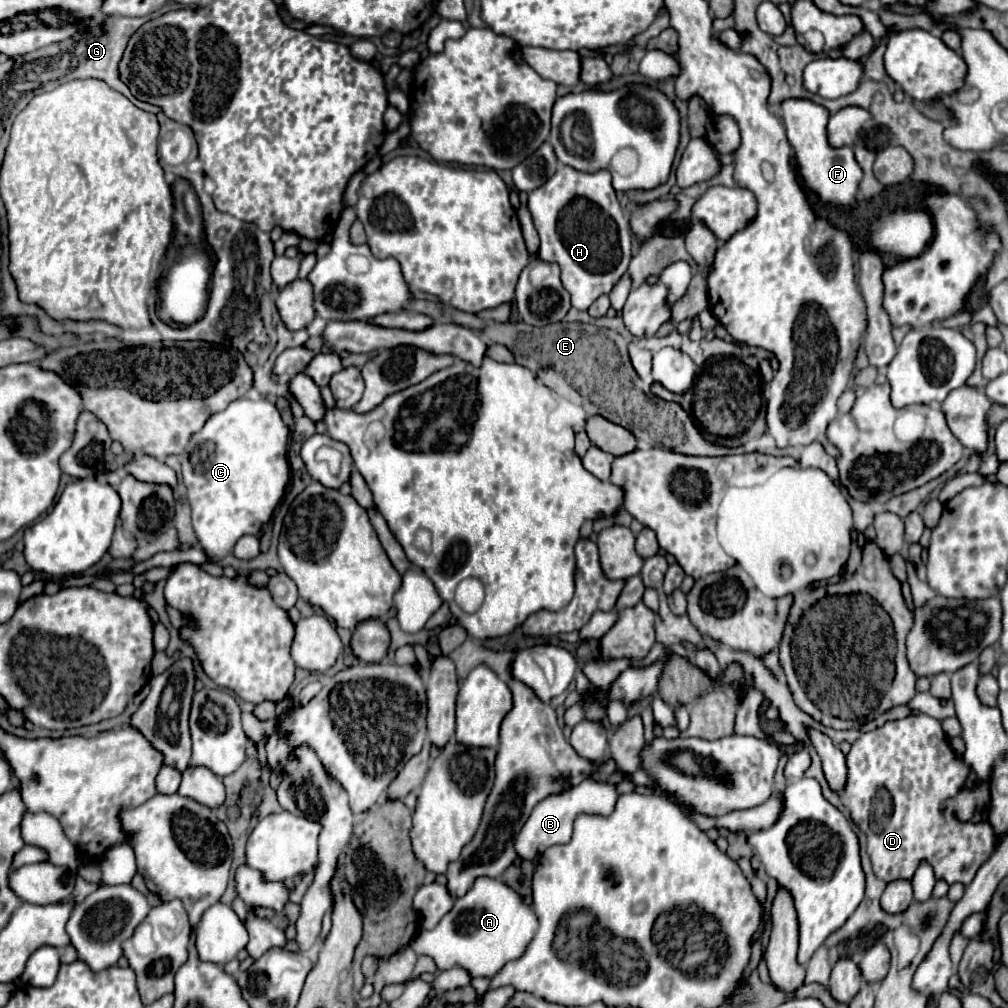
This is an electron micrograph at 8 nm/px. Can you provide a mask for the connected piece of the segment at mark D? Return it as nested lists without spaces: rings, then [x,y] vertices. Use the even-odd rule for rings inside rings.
[[[914,713],[898,721],[888,721],[882,727],[876,727],[868,733],[862,733],[850,747],[846,755],[848,765],[848,779],[844,783],[844,791],[840,793],[840,801],[846,809],[850,809],[852,821],[858,825],[858,829],[868,839],[868,855],[872,859],[874,873],[890,883],[894,879],[912,879],[916,867],[920,861],[928,861],[934,867],[936,879],[944,879],[946,883],[962,883],[968,885],[978,867],[988,861],[992,851],[996,849],[996,839],[990,823],[960,823],[954,819],[954,815],[948,811],[944,819],[942,801],[956,795],[968,775],[970,767],[958,757],[950,745],[948,739],[940,727],[940,721],[936,721],[930,715]]]

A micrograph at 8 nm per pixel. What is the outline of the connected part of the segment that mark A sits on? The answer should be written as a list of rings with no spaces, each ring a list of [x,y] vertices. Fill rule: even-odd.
[[[478,877],[474,887],[460,899],[442,921],[430,929],[420,931],[410,947],[418,955],[430,955],[440,971],[452,969],[454,963],[464,967],[472,977],[494,977],[504,963],[518,959],[538,929],[538,919],[532,907],[524,905],[520,895],[498,879]]]

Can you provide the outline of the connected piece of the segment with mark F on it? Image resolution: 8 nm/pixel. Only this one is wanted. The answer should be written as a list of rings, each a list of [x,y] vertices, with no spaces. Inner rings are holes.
[[[788,99],[782,103],[782,121],[786,125],[788,141],[794,149],[802,185],[808,191],[816,193],[822,203],[828,203],[840,211],[846,211],[856,201],[856,191],[862,179],[862,169],[856,163],[854,151],[850,147],[832,147],[828,143],[828,131],[826,131],[828,117],[830,113],[824,107],[808,99]]]

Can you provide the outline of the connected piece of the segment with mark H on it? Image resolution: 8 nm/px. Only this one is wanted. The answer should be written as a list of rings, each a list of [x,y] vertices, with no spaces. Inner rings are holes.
[[[560,165],[552,179],[530,193],[528,209],[542,241],[538,257],[560,265],[564,289],[572,295],[572,307],[588,309],[600,295],[610,293],[628,271],[632,235],[608,171],[584,173]]]

